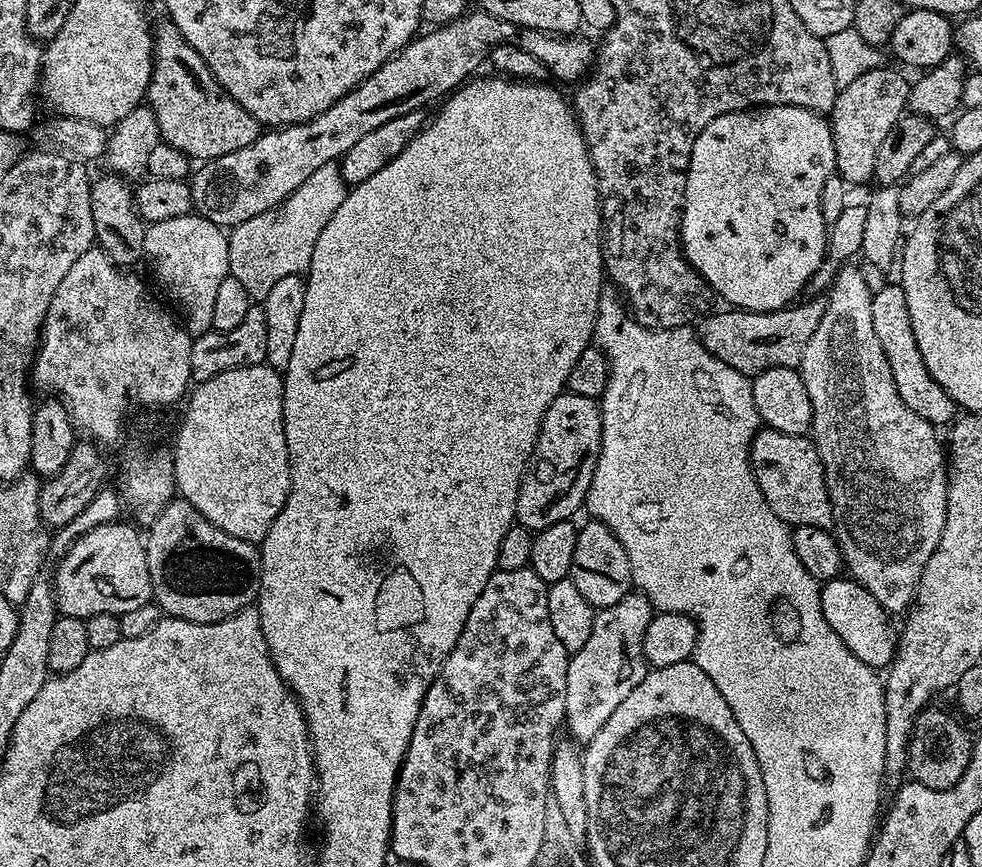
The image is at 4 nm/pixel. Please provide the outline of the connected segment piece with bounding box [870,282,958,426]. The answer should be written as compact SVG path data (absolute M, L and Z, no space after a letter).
M892 282L885 288L877 287L873 291L870 314L874 314L874 334L878 334L878 342L882 342L886 362L890 362L890 374L894 374L894 386L898 386L898 394L902 394L902 402L906 402L914 414L926 418L926 422L937 426L951 425L957 419L958 406L950 394L946 394L946 390L934 382L930 370L926 370L926 362L922 362L910 314L906 310L904 290L899 283Z

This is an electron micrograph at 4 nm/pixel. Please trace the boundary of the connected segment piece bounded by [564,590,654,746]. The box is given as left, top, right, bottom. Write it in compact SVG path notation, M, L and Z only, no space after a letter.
M635 590L614 602L614 606L596 612L589 640L582 645L582 650L571 653L568 658L564 724L573 741L588 745L630 690L650 671L644 659L644 635L653 615L652 601Z

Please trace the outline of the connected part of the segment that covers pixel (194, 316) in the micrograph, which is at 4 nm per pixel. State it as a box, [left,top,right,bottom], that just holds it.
[144,214,230,337]

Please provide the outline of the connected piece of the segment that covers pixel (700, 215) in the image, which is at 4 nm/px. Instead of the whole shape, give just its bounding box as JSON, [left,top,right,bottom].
[680,104,836,312]

